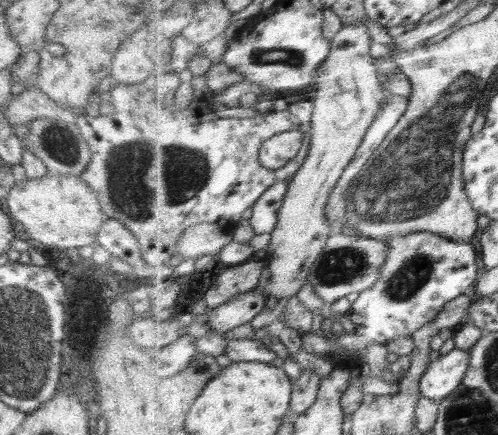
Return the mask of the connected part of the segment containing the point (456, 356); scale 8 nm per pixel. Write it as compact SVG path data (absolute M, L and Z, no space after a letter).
M455 348L438 359L420 381L422 392L429 399L444 400L463 383L471 367L470 350Z

